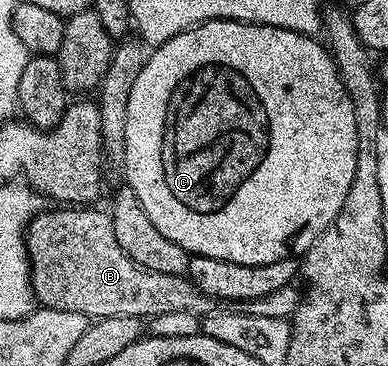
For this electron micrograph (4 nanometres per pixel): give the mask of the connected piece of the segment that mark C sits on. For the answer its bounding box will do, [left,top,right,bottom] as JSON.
[122,19,358,267]

